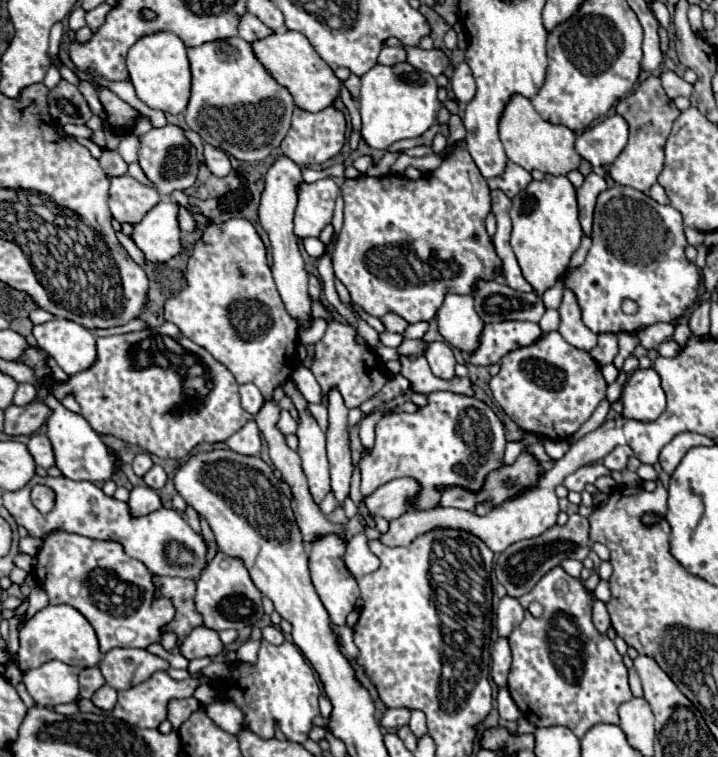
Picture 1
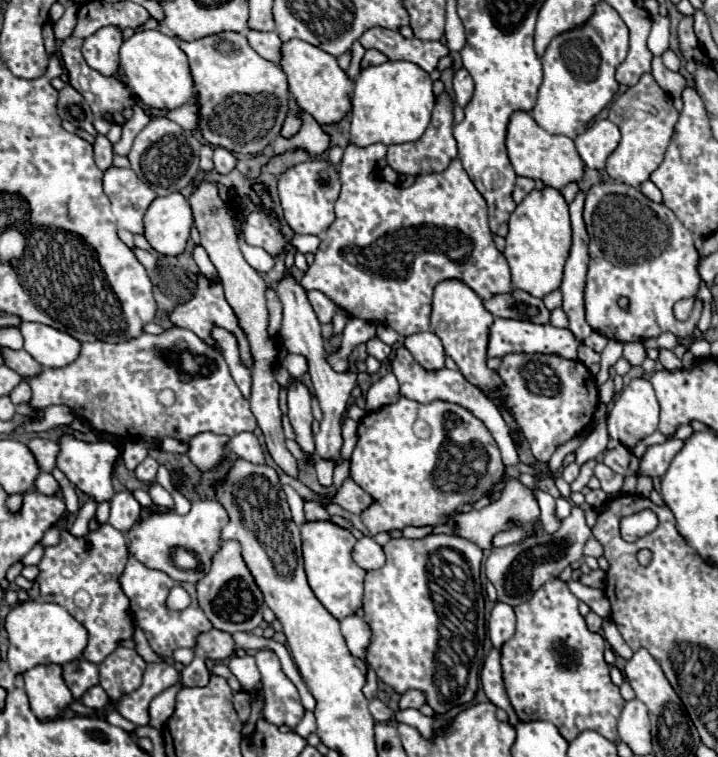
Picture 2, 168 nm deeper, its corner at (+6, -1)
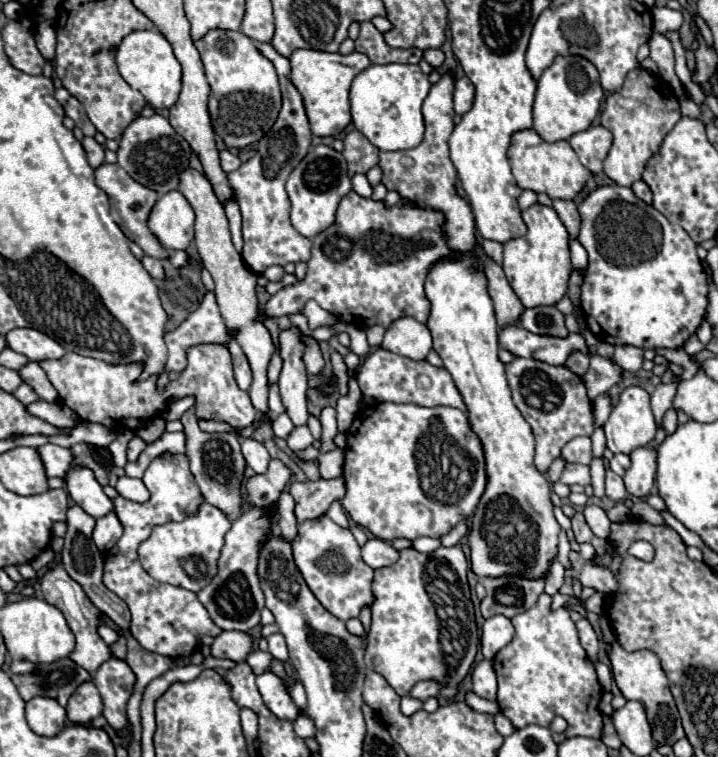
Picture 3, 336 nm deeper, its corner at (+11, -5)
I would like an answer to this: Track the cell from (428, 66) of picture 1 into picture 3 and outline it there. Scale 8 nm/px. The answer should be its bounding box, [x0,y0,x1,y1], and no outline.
[356,22,424,64]

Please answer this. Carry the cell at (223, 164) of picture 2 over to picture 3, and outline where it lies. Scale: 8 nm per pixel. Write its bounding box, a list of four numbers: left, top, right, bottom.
[220,150,242,174]

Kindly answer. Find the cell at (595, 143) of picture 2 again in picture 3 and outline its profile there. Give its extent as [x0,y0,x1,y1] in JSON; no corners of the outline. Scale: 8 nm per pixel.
[570,126,612,172]

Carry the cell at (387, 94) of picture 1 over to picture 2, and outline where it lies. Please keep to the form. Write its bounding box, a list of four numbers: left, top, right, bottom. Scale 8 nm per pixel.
[351,62,435,146]

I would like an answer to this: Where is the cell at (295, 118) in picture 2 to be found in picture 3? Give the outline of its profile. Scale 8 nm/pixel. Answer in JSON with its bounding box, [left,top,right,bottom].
[228,42,312,274]

